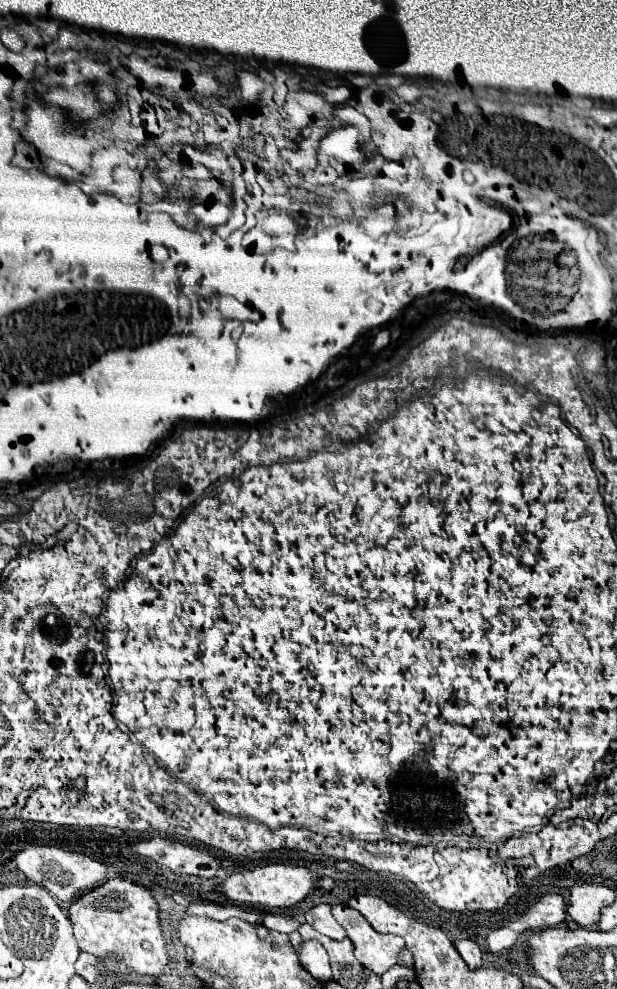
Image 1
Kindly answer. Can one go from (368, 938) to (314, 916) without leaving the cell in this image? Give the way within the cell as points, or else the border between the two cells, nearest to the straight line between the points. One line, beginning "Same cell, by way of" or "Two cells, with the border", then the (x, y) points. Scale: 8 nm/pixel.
Two cells, with the border (332, 906), (333, 916), (336, 918), (336, 921), (339, 921), (340, 925), (342, 925), (342, 927), (347, 931), (347, 938)

